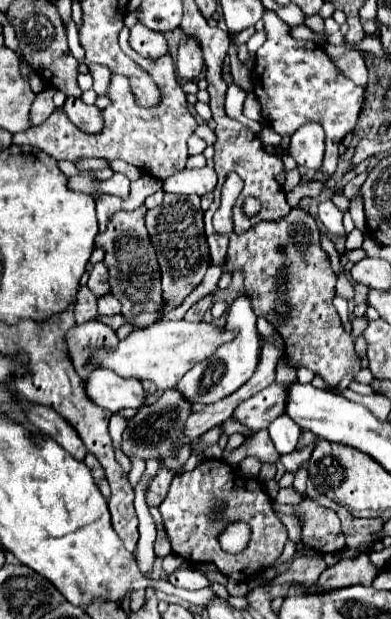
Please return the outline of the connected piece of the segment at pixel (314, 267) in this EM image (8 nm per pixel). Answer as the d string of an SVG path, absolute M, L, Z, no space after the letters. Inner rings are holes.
M292 207L290 213L278 221L260 221L244 235L232 235L228 257L220 269L242 271L246 291L256 297L254 311L278 325L290 365L304 365L326 383L340 383L346 375L358 375L362 367L354 351L354 341L332 305L336 273L328 253L320 247L320 229L308 211ZM280 275L284 277L284 291L276 285ZM278 301L284 301L288 307L282 321L278 321L276 313Z

